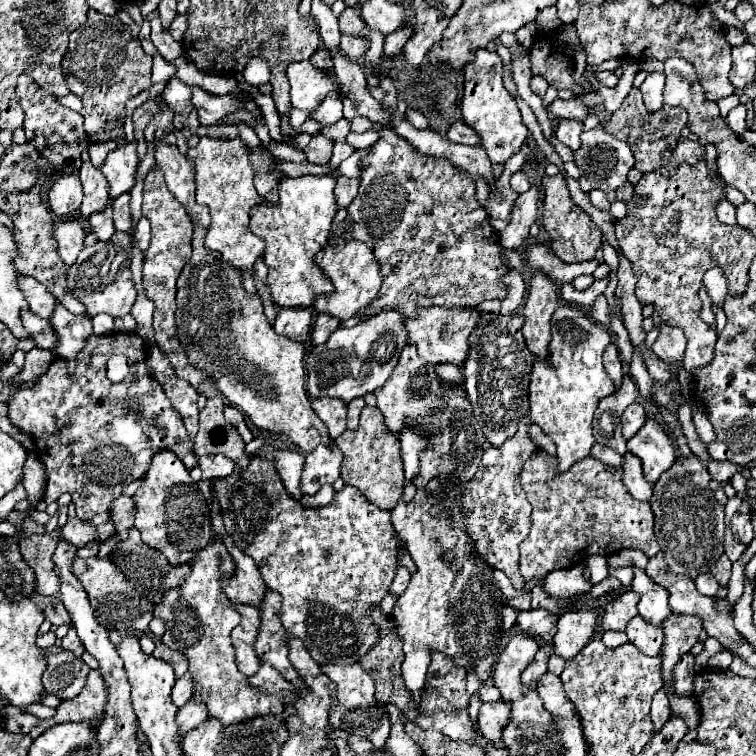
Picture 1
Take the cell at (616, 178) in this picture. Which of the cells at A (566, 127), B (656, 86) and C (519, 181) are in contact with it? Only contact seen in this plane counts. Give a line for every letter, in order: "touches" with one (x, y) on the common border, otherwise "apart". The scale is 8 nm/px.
A: touches (580, 141)
B: apart
C: apart

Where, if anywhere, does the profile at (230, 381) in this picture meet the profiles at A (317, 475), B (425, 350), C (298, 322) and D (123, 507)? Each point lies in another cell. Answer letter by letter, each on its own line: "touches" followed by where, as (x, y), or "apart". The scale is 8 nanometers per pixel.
A: touches (318, 446)
B: apart
C: touches (288, 338)
D: apart

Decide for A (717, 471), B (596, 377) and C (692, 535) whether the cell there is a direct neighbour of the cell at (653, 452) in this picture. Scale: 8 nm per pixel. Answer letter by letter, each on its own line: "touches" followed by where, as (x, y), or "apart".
A: apart
B: apart
C: touches (667, 469)

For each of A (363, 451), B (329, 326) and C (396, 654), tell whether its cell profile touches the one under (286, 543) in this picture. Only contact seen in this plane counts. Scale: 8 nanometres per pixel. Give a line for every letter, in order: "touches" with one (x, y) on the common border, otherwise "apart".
A: touches (366, 498)
B: apart
C: touches (378, 632)

